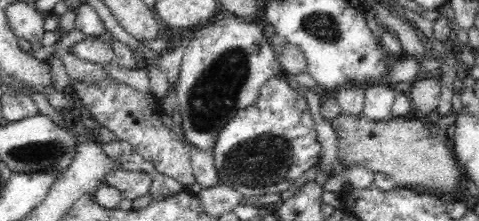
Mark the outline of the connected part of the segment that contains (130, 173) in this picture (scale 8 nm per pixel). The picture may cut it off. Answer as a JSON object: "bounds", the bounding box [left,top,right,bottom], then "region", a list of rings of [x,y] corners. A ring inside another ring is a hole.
{"bounds":[105,169,152,200],"region":[[[111,169],[105,175],[105,181],[119,189],[123,198],[135,200],[140,196],[147,196],[151,183],[152,171],[139,172],[138,170]]]}

